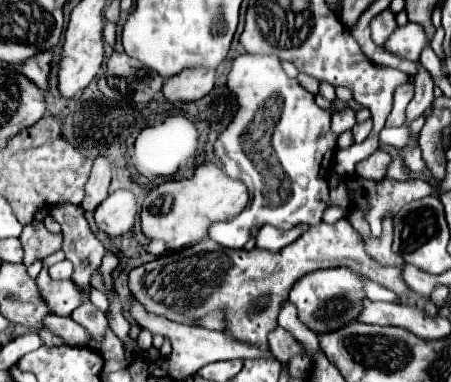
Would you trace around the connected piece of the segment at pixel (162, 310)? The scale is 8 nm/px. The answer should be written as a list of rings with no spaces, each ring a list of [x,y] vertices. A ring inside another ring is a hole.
[[[339,219],[333,225],[321,221],[277,253],[259,247],[251,251],[229,251],[225,247],[217,247],[211,239],[203,239],[191,247],[171,251],[151,263],[135,267],[129,273],[129,289],[145,311],[165,315],[175,323],[195,325],[201,315],[221,307],[229,319],[229,335],[267,349],[267,333],[277,327],[277,315],[281,313],[281,305],[291,287],[307,273],[329,267],[349,267],[353,271],[361,271],[361,275],[369,275],[369,279],[389,287],[401,297],[409,293],[399,277],[401,267],[383,267],[371,259],[365,253],[363,237],[347,219]],[[261,299],[267,299],[267,303],[259,305],[257,301]]]

